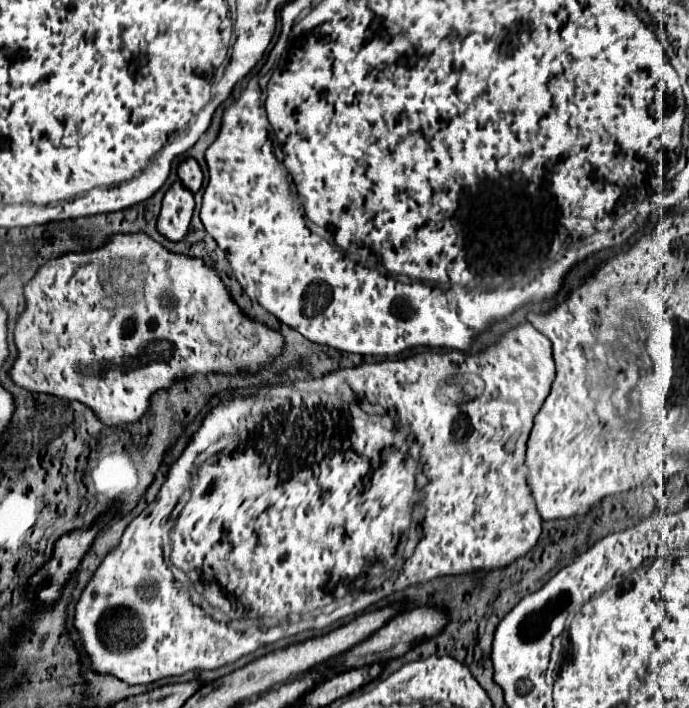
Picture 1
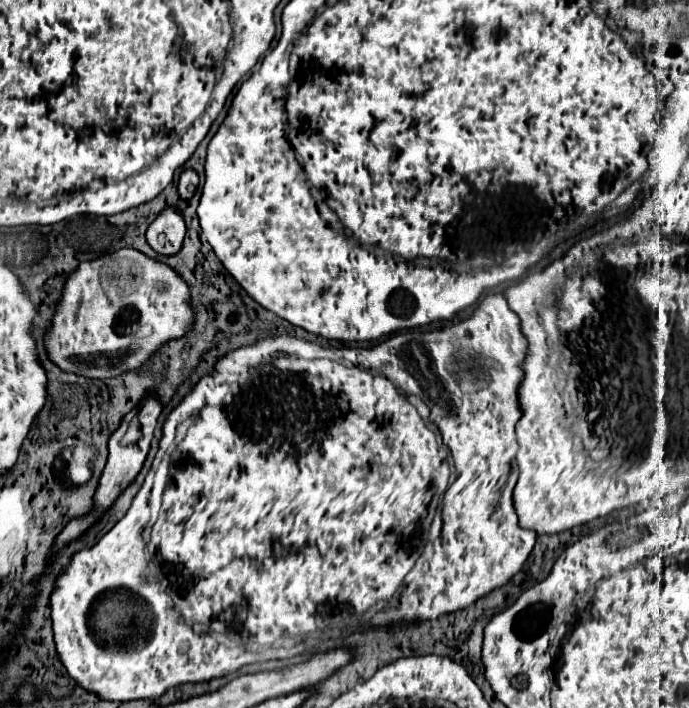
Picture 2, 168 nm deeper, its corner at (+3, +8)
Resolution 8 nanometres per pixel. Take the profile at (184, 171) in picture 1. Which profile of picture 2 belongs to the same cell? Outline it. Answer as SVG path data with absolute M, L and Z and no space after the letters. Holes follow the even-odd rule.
M193 169L183 171L183 173L181 173L181 179L179 179L179 185L177 185L177 189L179 189L179 197L181 197L183 201L189 201L189 199L195 195L197 185L199 185L199 177L197 177L197 173L195 173Z

